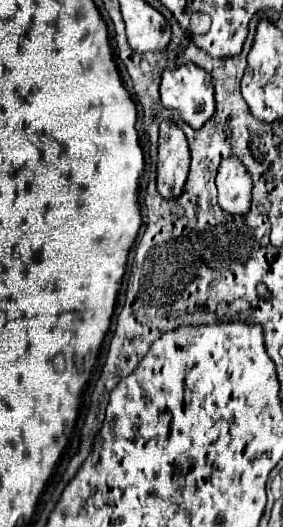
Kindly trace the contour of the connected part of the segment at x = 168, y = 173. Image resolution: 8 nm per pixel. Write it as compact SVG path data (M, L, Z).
M162 121L158 133L158 165L156 165L156 189L170 201L176 199L186 183L190 165L188 141L184 133L170 121Z

